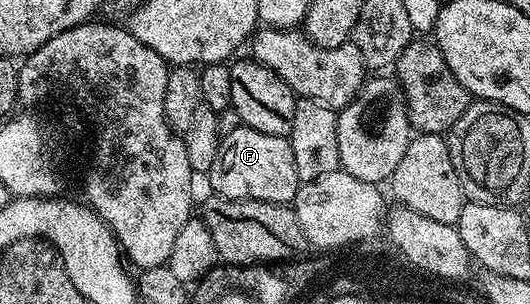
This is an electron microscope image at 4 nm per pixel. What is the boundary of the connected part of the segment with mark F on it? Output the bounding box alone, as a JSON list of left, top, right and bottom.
[208,125,300,204]

